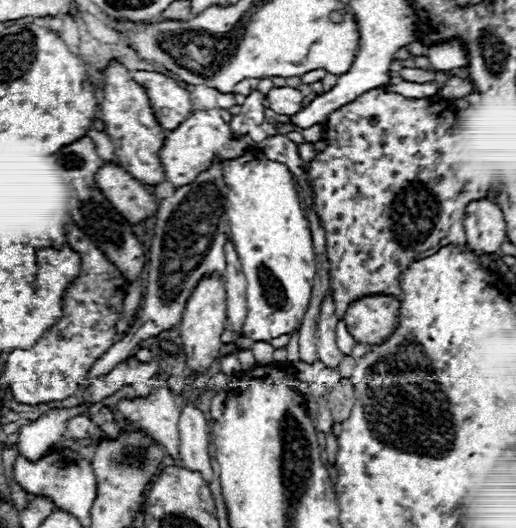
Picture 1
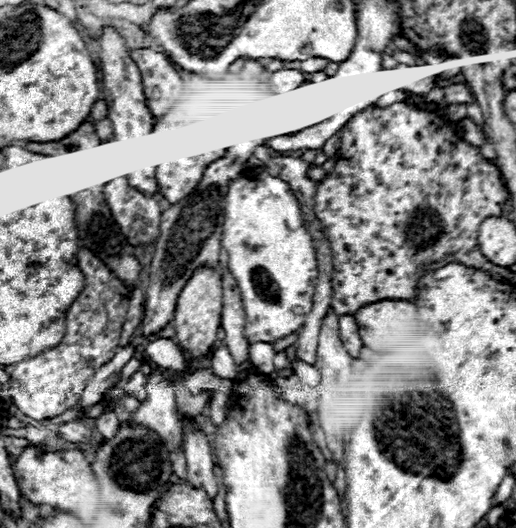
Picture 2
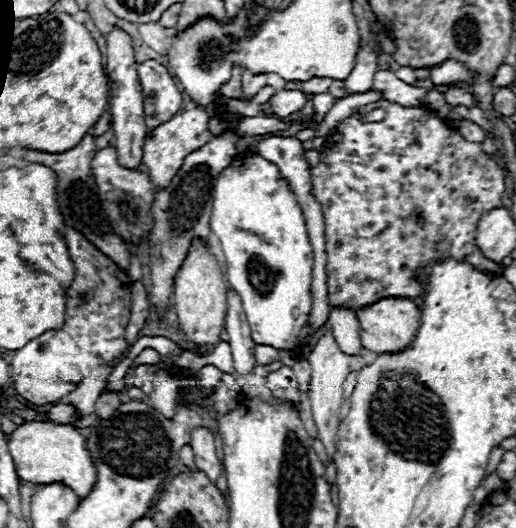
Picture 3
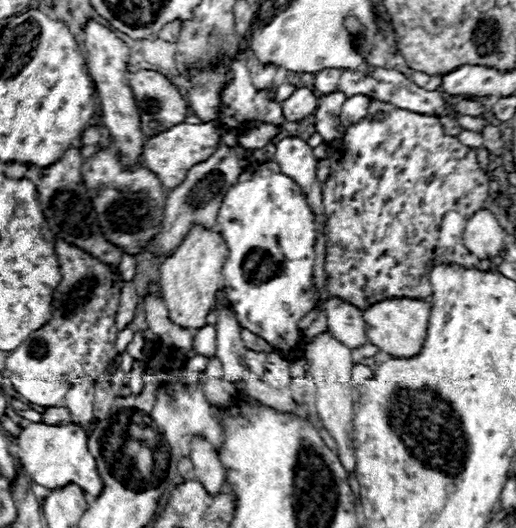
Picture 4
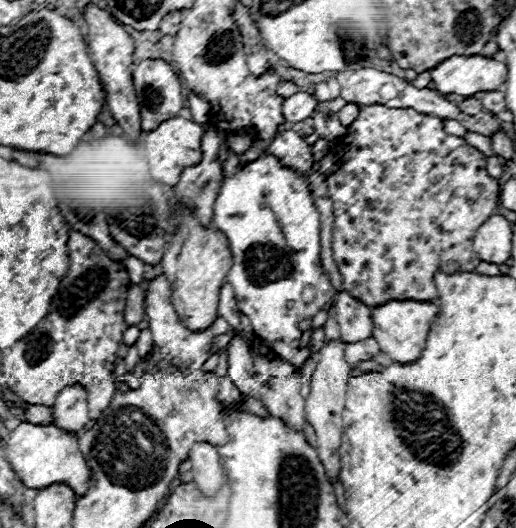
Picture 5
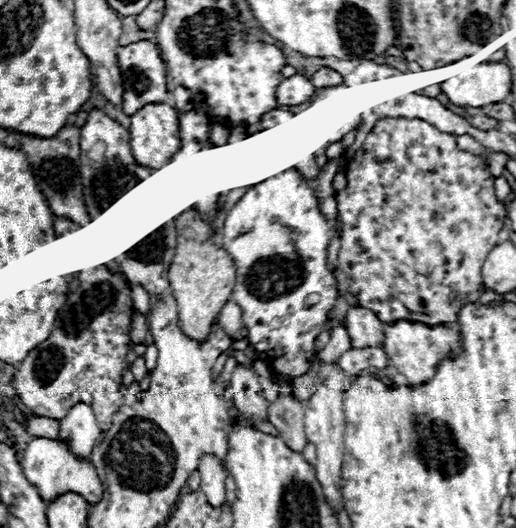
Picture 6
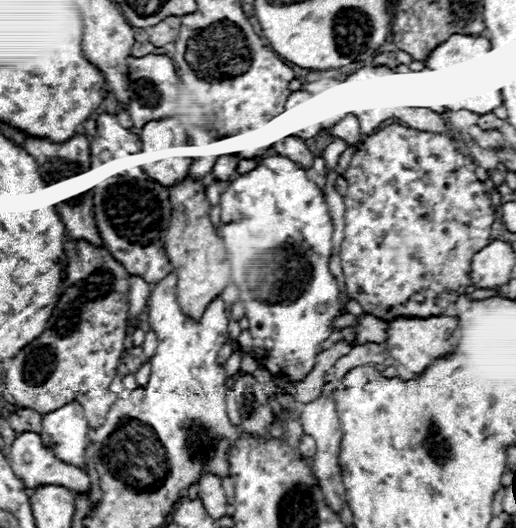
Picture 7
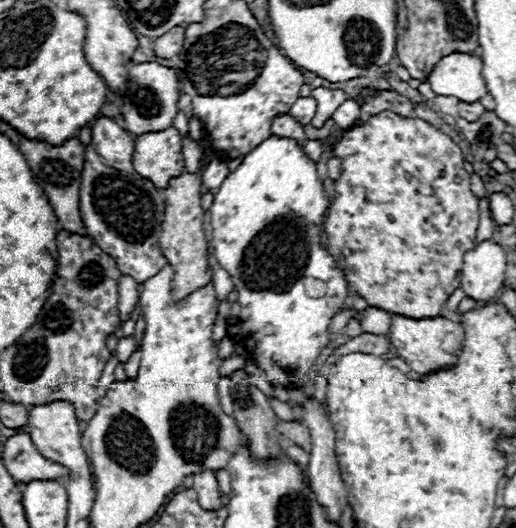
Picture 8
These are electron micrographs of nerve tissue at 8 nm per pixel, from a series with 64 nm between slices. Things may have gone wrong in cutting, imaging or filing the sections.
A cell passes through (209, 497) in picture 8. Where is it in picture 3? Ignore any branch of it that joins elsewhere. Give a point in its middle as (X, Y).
(202, 443)

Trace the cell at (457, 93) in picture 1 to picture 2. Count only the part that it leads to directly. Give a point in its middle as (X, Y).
(452, 95)

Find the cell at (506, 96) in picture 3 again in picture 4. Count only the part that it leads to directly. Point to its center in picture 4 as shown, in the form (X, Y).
(505, 108)

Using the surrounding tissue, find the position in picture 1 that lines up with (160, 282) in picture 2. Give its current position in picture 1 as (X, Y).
(163, 273)

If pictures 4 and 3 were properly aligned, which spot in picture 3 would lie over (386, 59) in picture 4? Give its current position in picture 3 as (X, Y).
(374, 64)

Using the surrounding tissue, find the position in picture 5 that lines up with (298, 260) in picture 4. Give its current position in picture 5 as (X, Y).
(301, 254)

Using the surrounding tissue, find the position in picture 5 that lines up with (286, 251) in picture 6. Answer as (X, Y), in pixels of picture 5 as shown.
(281, 235)

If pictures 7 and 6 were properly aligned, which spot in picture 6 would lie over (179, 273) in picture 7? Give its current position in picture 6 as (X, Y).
(182, 289)

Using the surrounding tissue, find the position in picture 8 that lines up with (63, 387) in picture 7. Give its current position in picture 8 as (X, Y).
(56, 382)

